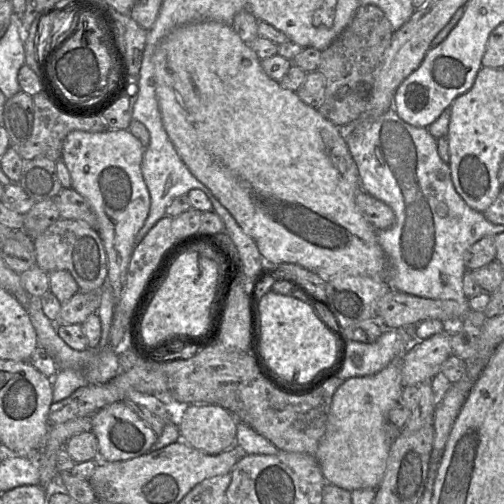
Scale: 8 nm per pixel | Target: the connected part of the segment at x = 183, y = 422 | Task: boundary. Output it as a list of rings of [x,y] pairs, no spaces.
[[[193,403],[173,407],[170,421],[178,426],[184,442],[204,453],[217,455],[236,446],[237,420],[220,405]]]

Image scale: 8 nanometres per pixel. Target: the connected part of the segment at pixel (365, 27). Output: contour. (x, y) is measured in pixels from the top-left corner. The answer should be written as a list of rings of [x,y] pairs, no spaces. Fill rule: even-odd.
[[[360,5],[347,27],[323,51],[318,71],[325,76],[325,97],[318,111],[337,126],[358,119],[372,97],[384,52],[394,30],[384,12],[375,5]]]

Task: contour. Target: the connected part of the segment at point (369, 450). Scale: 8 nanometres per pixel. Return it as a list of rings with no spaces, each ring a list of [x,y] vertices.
[[[403,354],[374,375],[344,380],[335,391],[326,431],[315,454],[326,483],[350,492],[362,488],[377,489],[380,485],[393,442],[389,436],[388,413],[398,404],[404,388],[402,360]]]

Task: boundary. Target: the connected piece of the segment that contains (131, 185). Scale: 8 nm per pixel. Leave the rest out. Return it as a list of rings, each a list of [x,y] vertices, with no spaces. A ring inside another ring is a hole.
[[[107,130],[92,133],[70,132],[63,144],[62,160],[70,176],[71,188],[88,202],[97,220],[97,232],[107,259],[107,281],[101,288],[97,315],[101,321],[98,349],[108,344],[113,311],[126,281],[128,266],[135,248],[135,238],[150,210],[150,194],[142,174],[145,147],[128,130]]]

